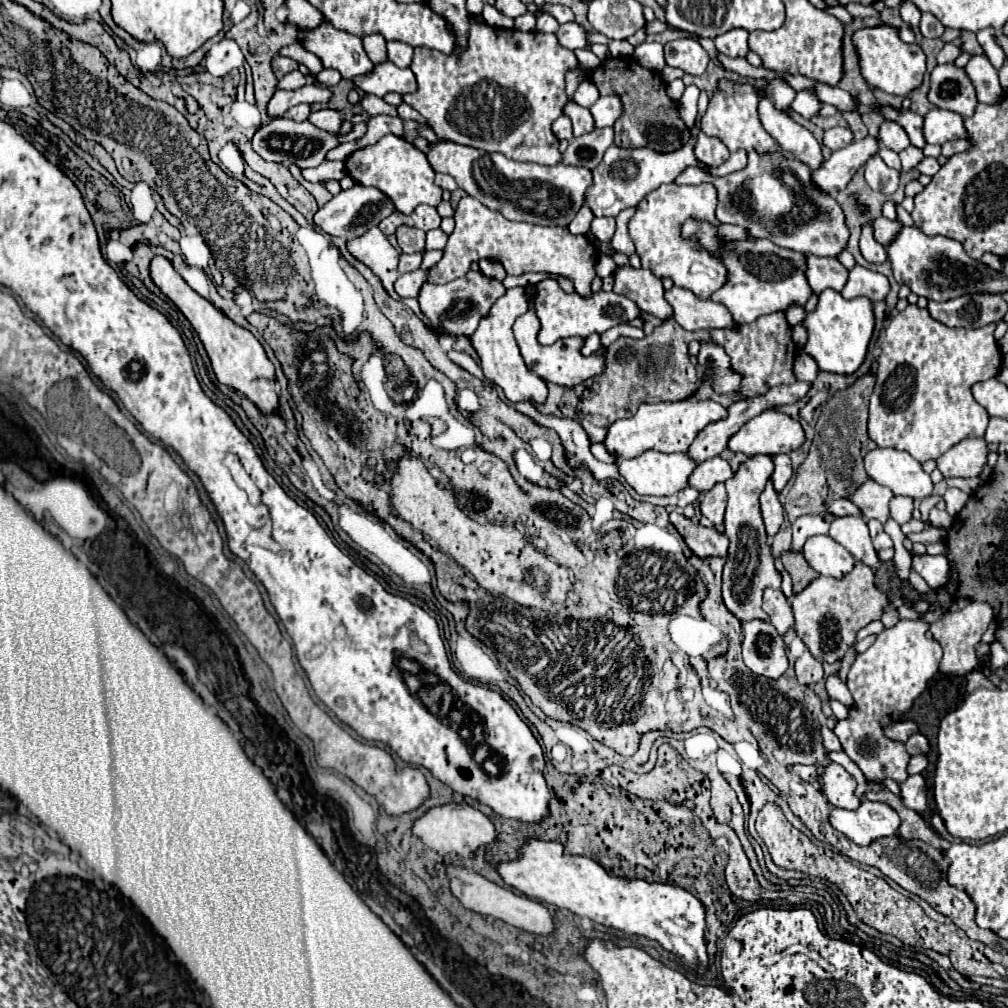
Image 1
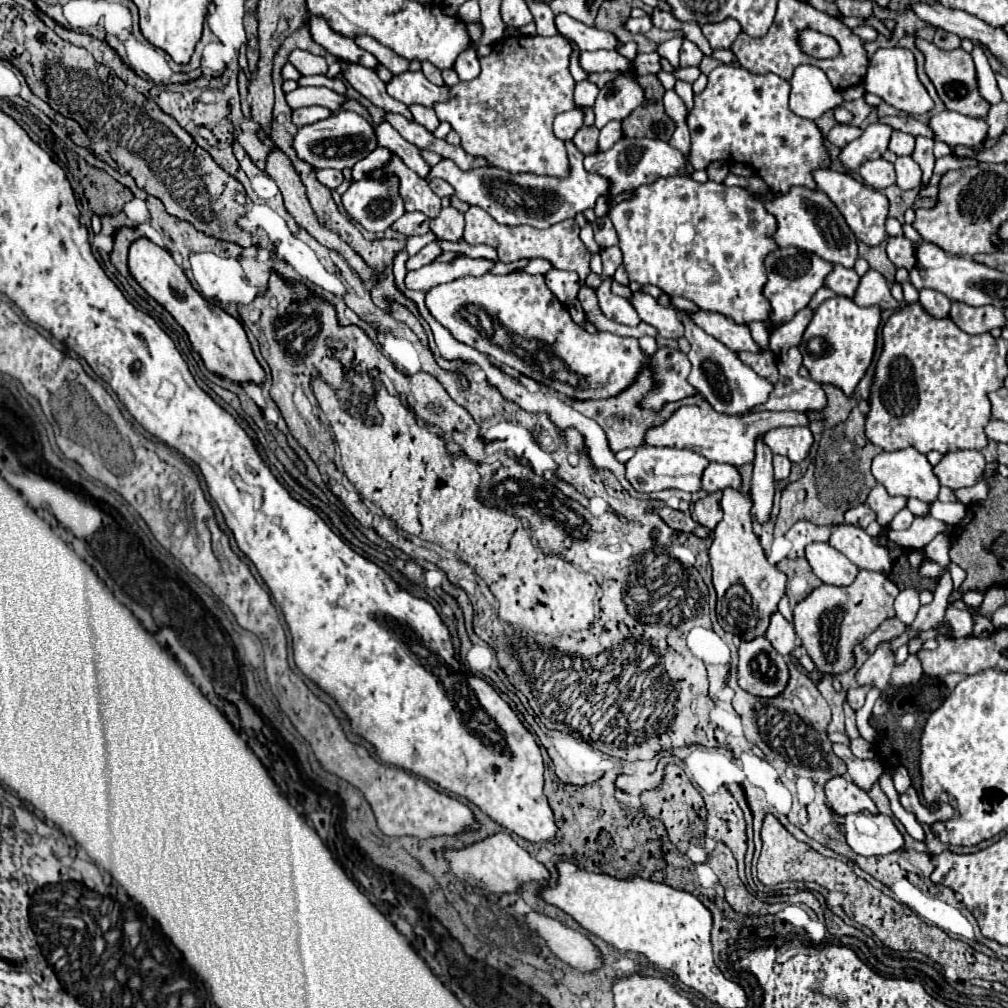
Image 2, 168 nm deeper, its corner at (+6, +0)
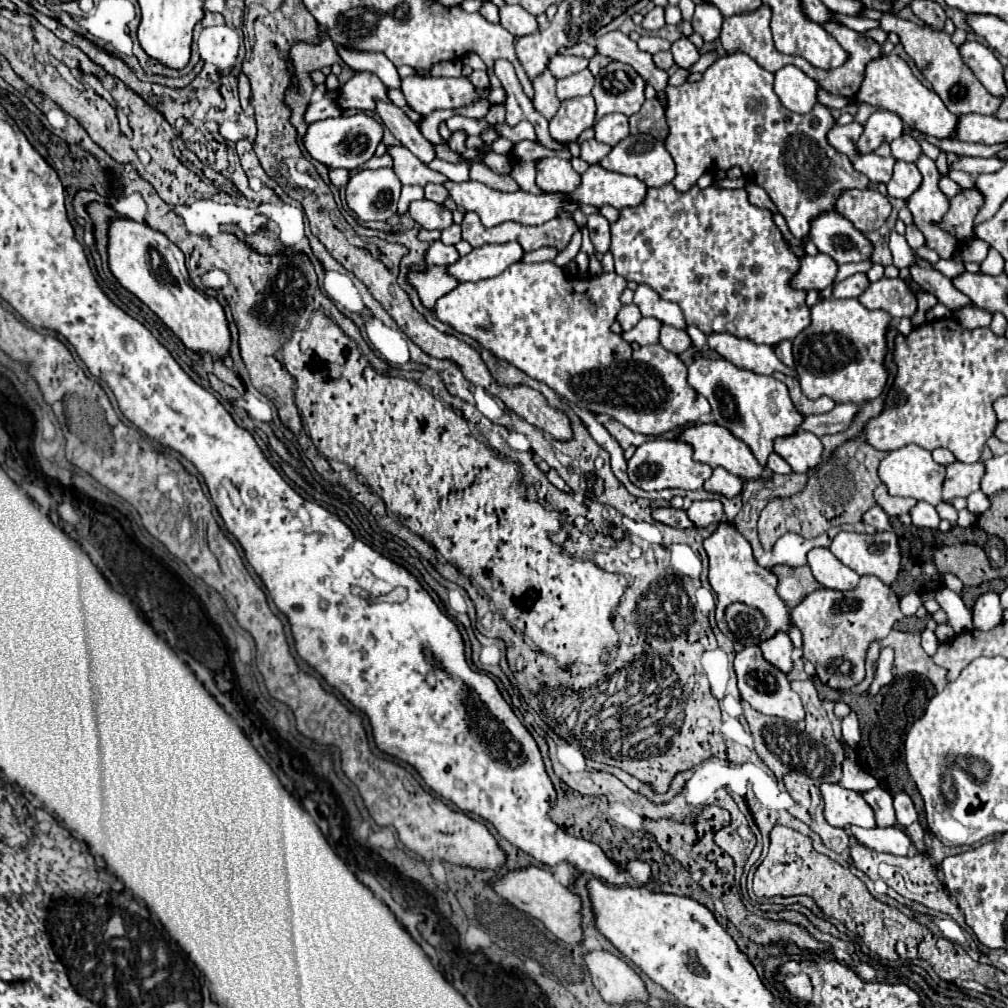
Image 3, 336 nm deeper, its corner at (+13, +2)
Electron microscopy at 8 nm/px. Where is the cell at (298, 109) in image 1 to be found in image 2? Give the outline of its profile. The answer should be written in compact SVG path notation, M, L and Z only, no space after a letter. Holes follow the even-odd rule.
M312 105L312 107L302 107L302 109L296 109L292 113L292 121L298 125L298 127L304 127L304 125L310 125L310 123L316 123L316 121L322 121L326 117L330 117L332 111L326 109L326 107L318 107L318 105Z

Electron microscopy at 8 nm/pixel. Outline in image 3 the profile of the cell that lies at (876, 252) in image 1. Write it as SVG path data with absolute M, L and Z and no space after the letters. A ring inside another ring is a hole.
M845 189L835 203L835 211L851 221L857 231L871 233L887 221L891 203L887 197L873 189Z

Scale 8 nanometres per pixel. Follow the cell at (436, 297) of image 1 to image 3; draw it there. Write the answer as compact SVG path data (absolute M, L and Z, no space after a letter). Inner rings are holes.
M513 263L501 275L477 283L459 283L453 291L437 299L435 315L461 335L469 335L483 349L491 351L497 359L515 365L529 377L547 383L559 397L575 403L591 413L605 413L621 421L631 431L643 435L659 435L663 431L697 423L701 415L709 413L709 403L703 395L695 393L685 379L685 363L659 343L645 345L637 353L621 335L609 327L621 307L619 295L627 281L617 273L603 273L595 279L581 279L577 285L563 275L563 269L553 263Z

